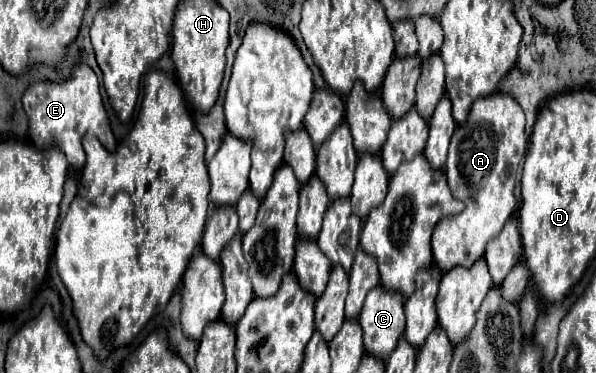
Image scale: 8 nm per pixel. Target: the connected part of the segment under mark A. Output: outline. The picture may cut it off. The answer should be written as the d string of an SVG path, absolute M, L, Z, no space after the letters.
M496 92L474 102L468 122L452 136L452 146L446 160L446 178L452 194L460 198L466 208L454 216L440 220L432 232L432 250L436 266L446 272L454 266L472 266L484 256L490 238L498 236L506 220L516 210L516 178L522 154L526 150L524 112L520 104L508 94Z

